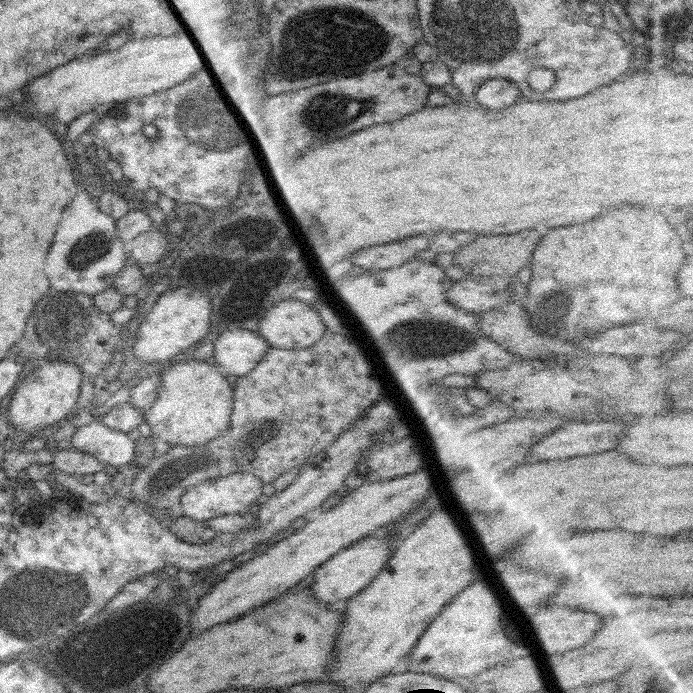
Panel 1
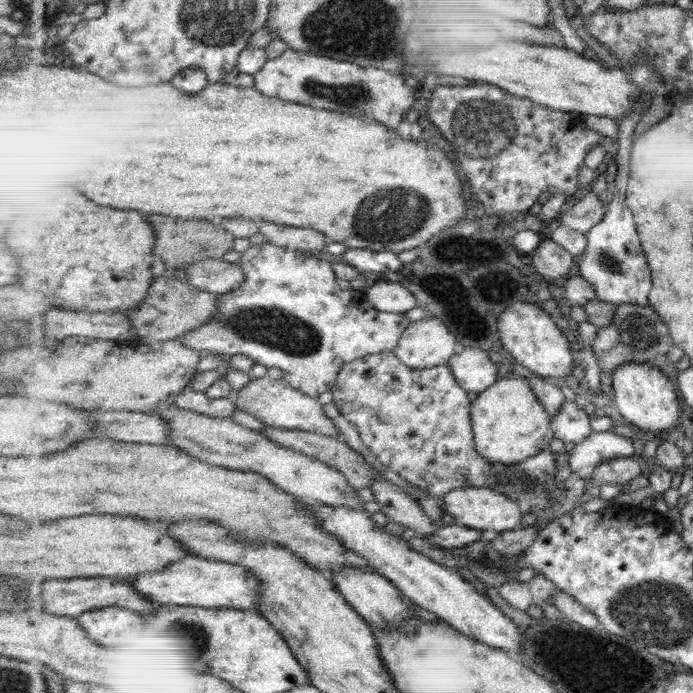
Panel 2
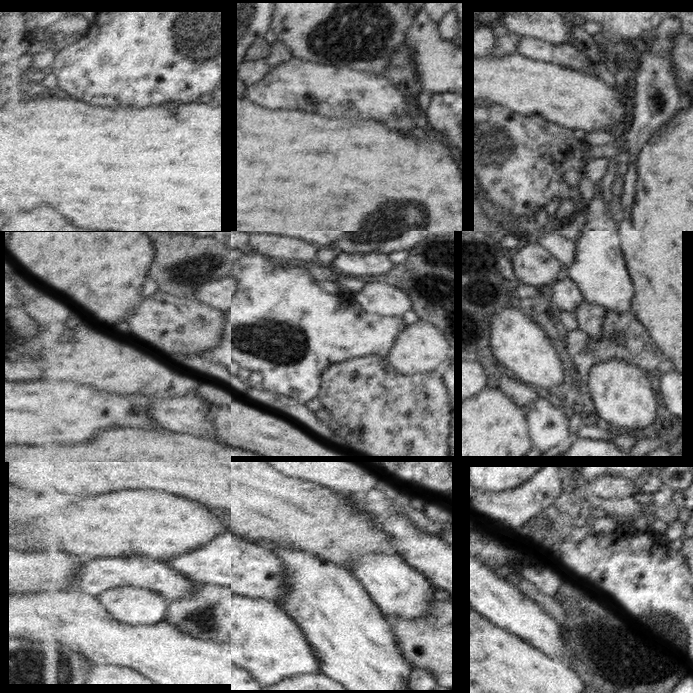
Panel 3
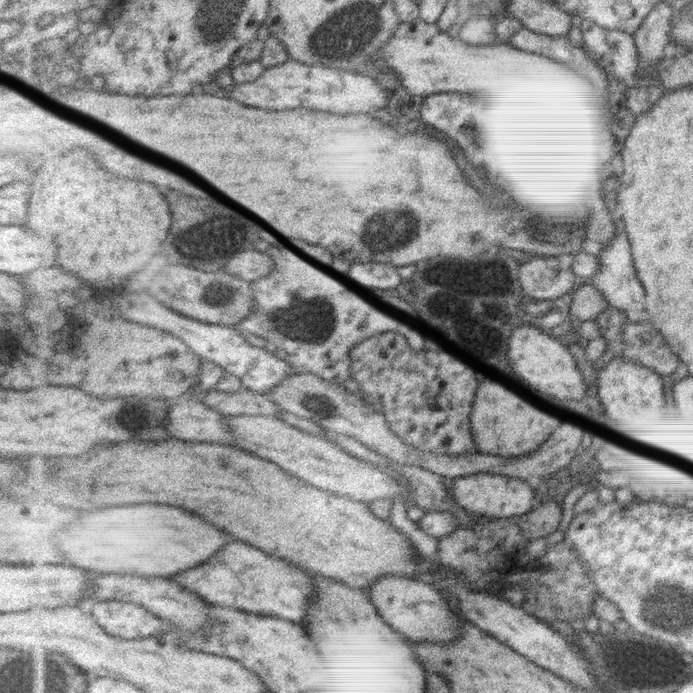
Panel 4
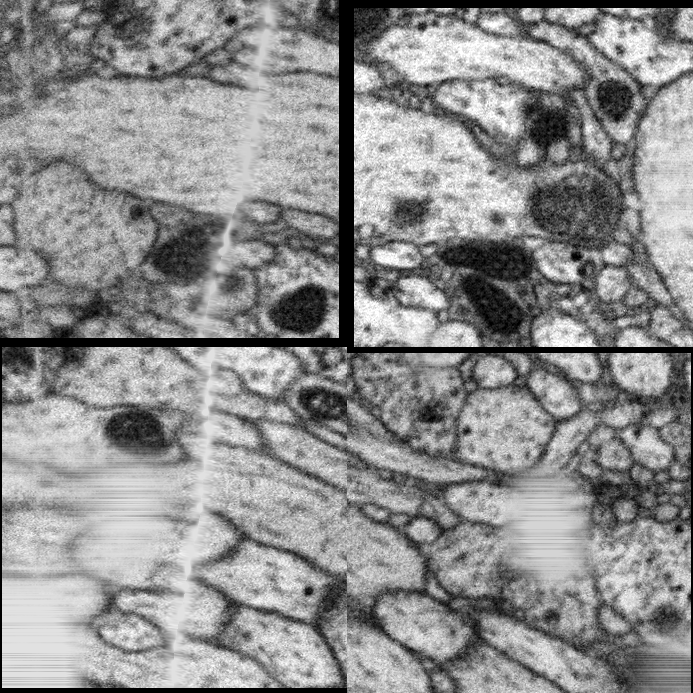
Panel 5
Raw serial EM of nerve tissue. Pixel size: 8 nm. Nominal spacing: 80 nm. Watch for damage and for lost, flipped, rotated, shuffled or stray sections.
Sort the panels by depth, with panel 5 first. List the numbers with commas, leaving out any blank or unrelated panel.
5, 4, 3, 2, 1

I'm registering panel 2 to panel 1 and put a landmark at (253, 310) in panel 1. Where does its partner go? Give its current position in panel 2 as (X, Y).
(452, 326)

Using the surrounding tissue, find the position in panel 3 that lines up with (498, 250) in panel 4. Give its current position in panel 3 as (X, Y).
(490, 235)

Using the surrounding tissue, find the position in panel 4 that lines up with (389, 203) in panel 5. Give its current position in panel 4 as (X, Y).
(374, 219)

